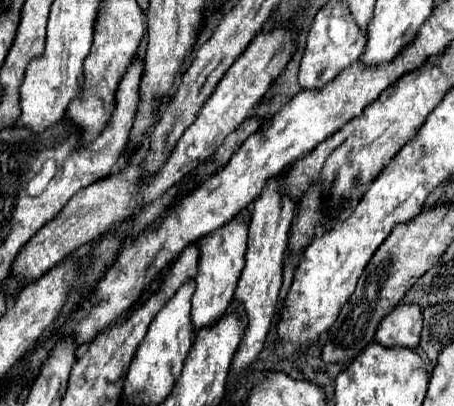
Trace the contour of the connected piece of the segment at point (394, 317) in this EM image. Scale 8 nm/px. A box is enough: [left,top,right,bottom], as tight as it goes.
[375,305,423,349]

